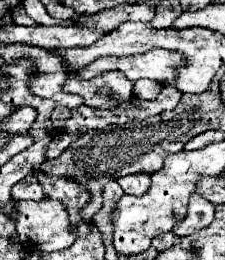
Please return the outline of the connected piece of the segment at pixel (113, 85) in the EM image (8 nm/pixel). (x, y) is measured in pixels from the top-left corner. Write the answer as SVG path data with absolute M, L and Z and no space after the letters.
M107 71L89 81L69 77L63 85L63 91L81 95L89 107L115 109L125 101L131 101L133 83L119 71Z

